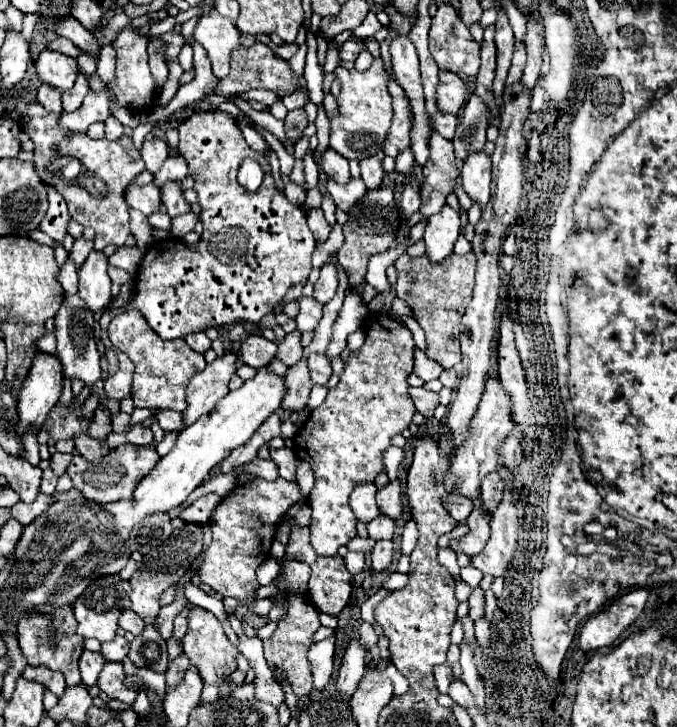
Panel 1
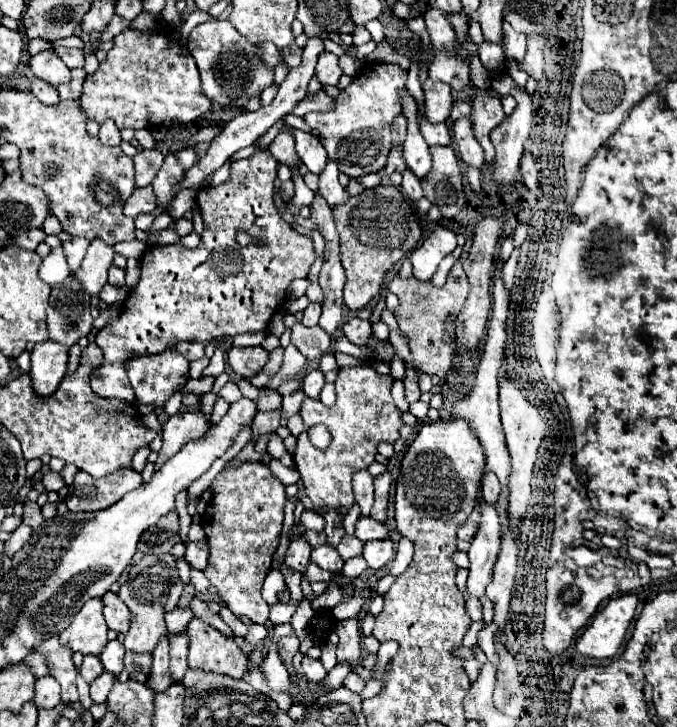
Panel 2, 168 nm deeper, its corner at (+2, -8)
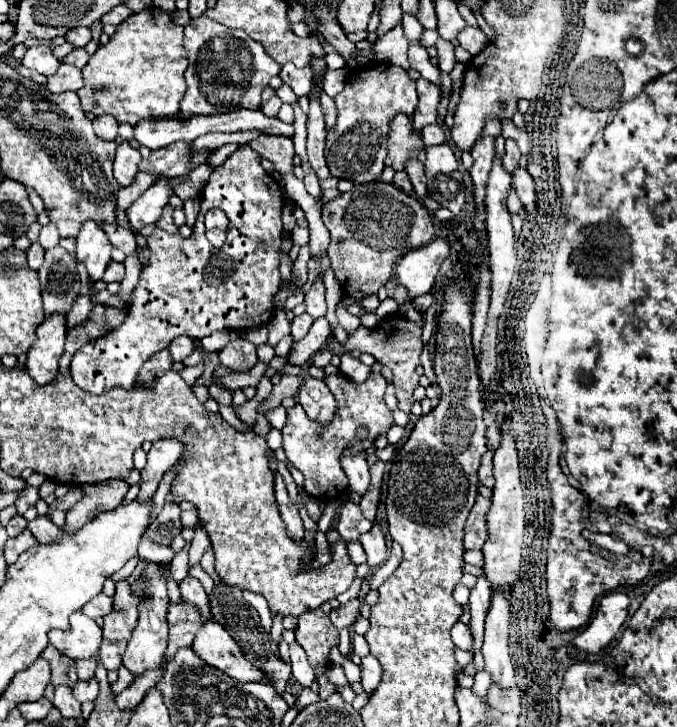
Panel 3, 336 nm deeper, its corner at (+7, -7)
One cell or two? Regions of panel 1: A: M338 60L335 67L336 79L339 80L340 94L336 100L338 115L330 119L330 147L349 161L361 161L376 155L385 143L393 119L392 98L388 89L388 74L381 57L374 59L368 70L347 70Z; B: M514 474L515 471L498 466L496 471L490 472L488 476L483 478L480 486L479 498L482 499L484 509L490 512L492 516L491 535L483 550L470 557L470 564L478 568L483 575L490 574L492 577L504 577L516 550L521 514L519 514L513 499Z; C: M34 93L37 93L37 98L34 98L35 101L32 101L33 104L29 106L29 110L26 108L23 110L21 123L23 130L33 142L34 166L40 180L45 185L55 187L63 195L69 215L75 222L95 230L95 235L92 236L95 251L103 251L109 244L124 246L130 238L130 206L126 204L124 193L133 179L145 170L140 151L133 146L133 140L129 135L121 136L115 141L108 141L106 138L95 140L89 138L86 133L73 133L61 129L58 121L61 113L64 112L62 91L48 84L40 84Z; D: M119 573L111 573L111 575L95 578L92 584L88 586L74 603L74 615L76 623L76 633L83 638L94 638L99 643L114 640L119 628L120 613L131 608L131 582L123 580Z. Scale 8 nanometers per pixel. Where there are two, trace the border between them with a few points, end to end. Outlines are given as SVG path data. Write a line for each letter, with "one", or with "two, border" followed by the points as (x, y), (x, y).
A: one
B: two, border (495, 471), (502, 480), (503, 495), (491, 513)
C: two, border (34, 101), (37, 101), (48, 112), (56, 112), (59, 115)
D: one

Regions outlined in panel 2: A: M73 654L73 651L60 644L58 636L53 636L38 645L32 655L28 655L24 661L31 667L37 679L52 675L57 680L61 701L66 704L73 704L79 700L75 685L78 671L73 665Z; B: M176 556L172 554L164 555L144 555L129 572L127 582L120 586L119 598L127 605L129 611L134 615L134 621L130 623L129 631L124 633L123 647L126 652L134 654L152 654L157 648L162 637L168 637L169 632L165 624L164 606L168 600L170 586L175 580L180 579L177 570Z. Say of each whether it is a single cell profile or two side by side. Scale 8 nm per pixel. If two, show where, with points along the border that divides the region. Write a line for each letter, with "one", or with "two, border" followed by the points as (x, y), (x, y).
A: two, border (34, 651), (38, 651), (46, 659), (51, 674)
B: one

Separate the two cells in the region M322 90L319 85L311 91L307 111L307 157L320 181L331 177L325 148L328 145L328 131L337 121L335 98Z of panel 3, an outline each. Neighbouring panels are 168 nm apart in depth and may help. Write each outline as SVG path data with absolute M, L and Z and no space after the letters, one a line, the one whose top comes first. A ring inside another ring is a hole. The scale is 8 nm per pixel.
M319 85L311 91L309 95L310 108L307 111L307 157L320 181L331 177L325 156L325 148L328 145L328 130L318 102L318 96L322 90Z
M324 91L320 92L320 96L318 96L319 107L322 110L322 114L324 114L324 120L326 123L327 130L337 121L337 107L335 104L335 98L329 97Z

